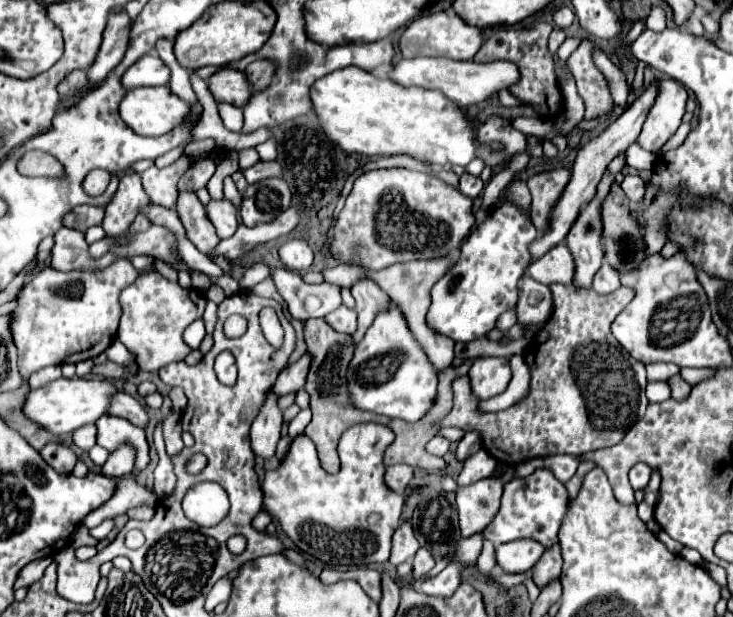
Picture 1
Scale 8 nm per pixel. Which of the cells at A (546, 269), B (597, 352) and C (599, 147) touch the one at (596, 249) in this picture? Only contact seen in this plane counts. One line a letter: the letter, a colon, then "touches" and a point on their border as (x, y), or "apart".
A: touches (573, 259)
B: touches (581, 286)
C: touches (592, 197)

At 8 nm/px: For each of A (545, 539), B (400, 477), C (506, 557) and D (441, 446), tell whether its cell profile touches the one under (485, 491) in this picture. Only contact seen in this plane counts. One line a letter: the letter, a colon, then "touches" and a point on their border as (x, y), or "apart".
A: touches (499, 504)
B: apart
C: apart
D: apart

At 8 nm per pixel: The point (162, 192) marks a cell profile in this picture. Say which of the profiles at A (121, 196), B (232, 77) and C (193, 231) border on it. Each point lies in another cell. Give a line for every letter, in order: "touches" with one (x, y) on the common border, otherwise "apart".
A: touches (143, 188)
B: apart
C: touches (176, 199)

